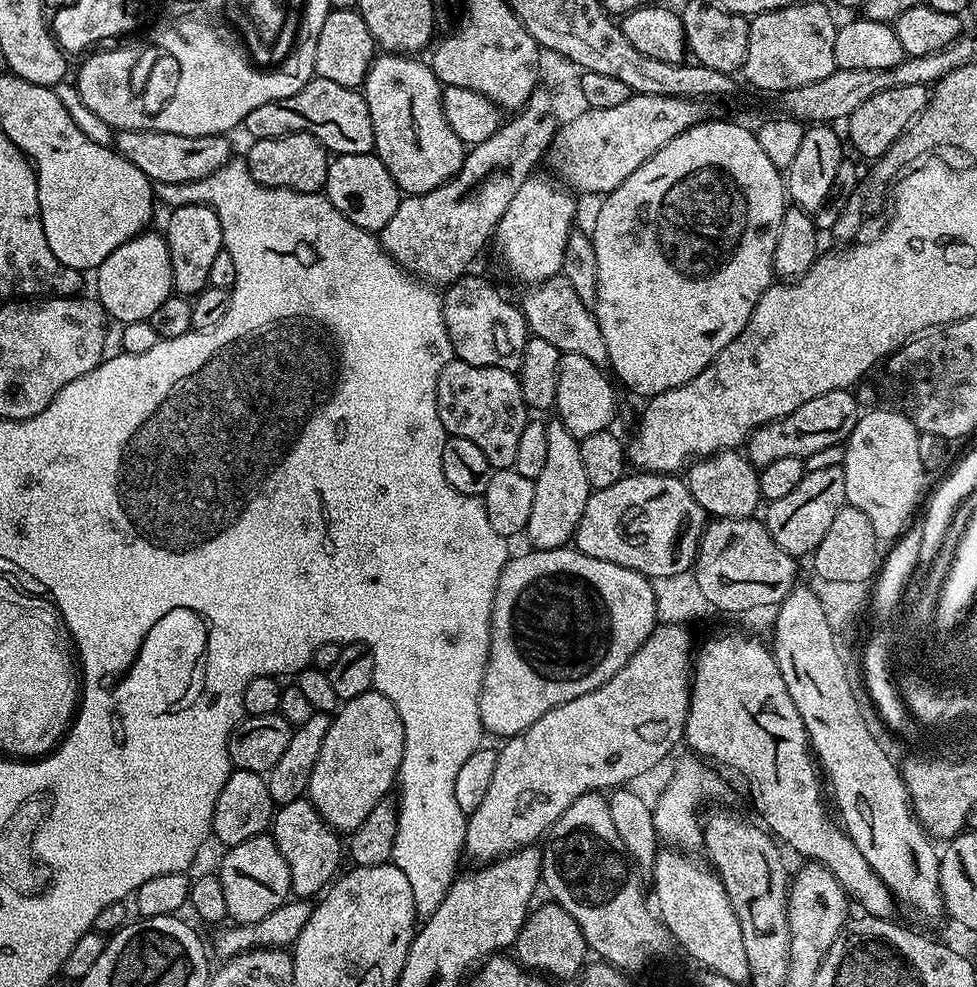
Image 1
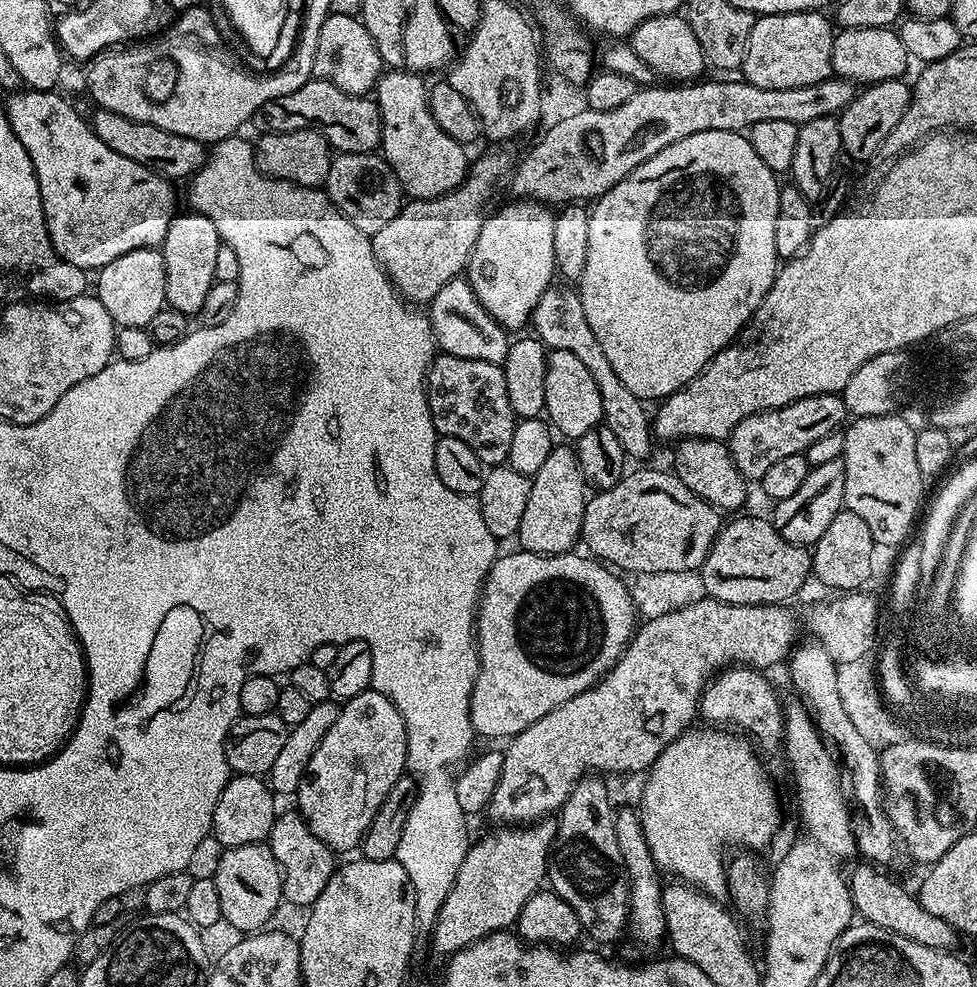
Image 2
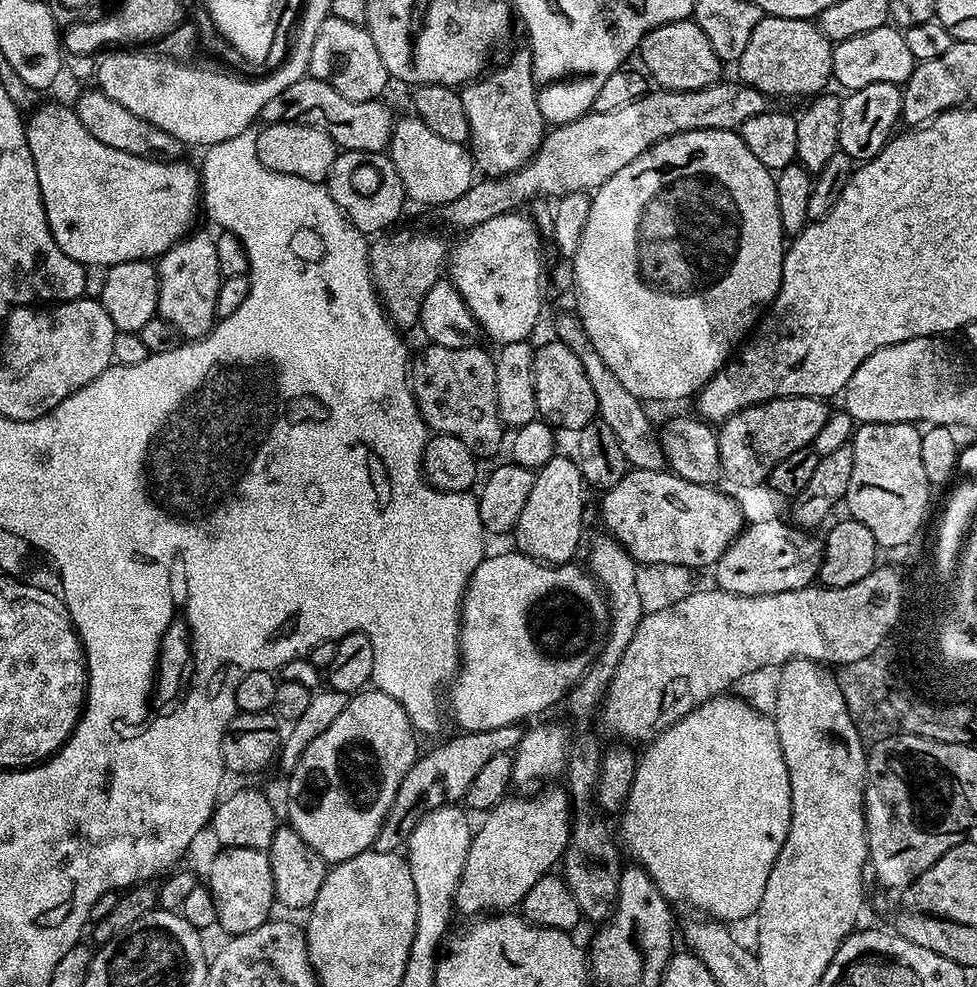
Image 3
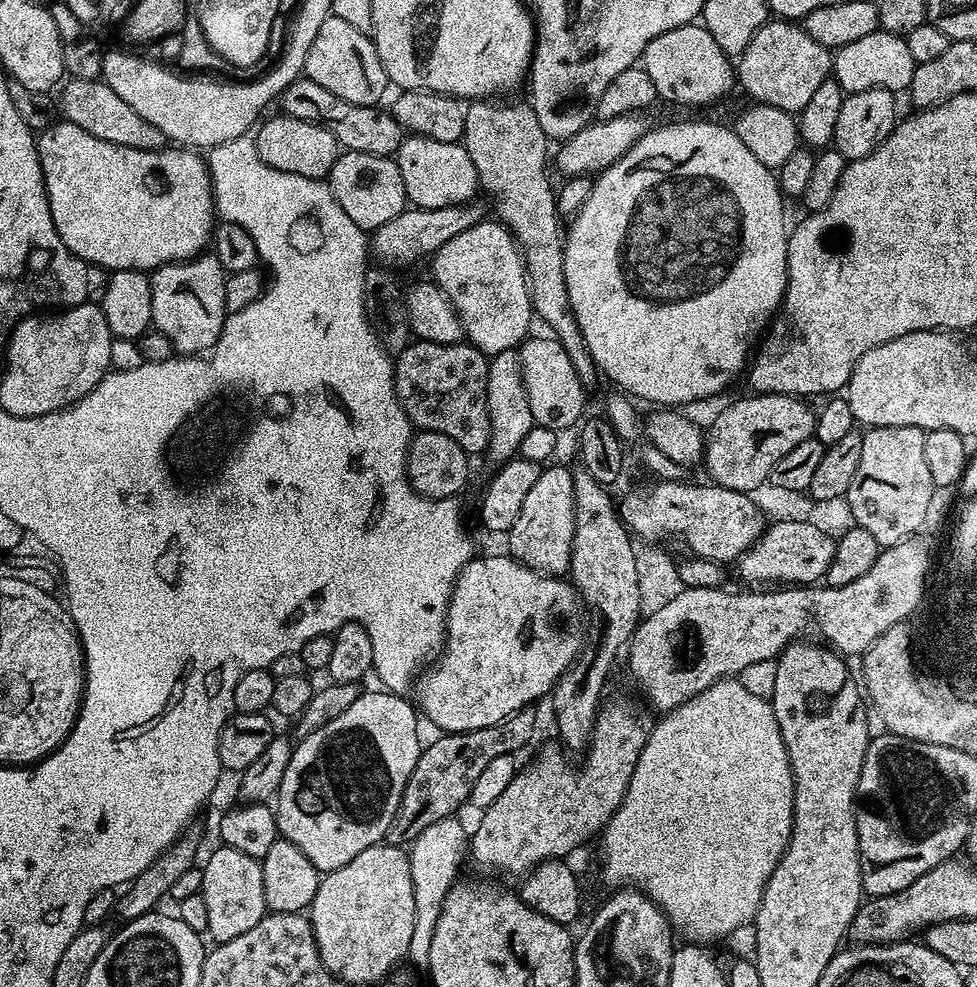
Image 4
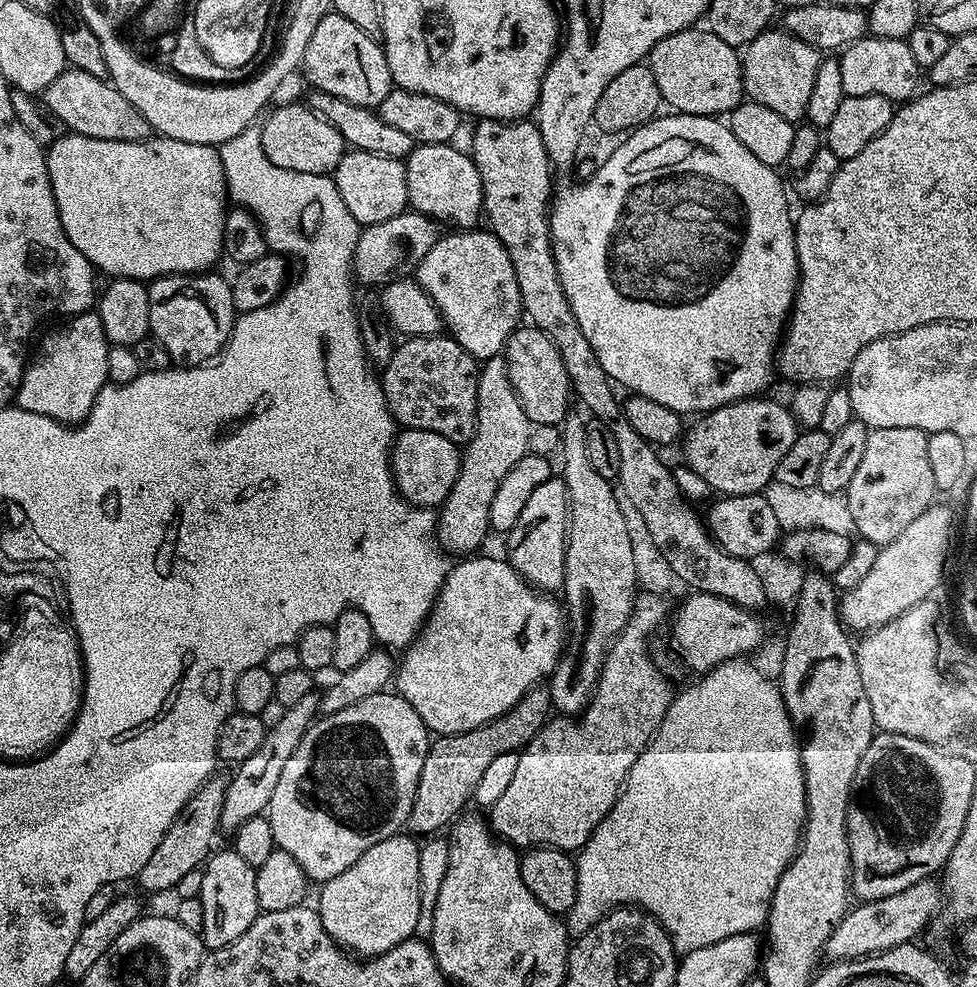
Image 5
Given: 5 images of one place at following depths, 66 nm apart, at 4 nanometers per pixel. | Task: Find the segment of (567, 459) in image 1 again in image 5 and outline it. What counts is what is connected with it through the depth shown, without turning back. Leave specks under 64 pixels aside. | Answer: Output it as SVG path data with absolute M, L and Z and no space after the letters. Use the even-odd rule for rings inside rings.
M553 478L542 482L542 486L530 494L506 540L508 565L523 578L525 584L545 594L556 594L563 589L568 545L568 495L563 479Z

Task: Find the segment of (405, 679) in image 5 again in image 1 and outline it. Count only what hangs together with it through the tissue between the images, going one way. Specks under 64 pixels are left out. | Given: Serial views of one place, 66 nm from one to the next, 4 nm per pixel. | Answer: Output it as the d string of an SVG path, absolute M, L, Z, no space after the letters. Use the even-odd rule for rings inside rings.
M575 546L541 548L528 550L525 556L513 555L498 578L496 597L492 603L492 641L490 642L486 674L480 691L480 717L485 733L492 735L493 732L494 735L500 736L499 738L517 736L519 732L524 732L534 722L538 722L538 718L542 718L542 714L602 686L610 678L614 678L614 674L618 674L618 670L622 670L622 666L626 666L626 662L636 653L638 646L642 646L642 642L646 642L649 634L656 629L657 623L654 584L649 577L643 576L640 572L623 568L614 562L602 562L602 558L590 558L579 552Z

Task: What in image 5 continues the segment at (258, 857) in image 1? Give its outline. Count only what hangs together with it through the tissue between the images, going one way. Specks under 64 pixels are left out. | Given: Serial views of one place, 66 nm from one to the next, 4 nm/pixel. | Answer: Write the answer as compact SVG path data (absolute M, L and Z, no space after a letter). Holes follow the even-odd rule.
M216 850L209 855L203 872L204 877L201 878L198 889L202 902L202 930L198 935L203 940L205 949L228 948L230 942L242 938L242 934L246 934L257 916L261 915L256 869L236 852Z

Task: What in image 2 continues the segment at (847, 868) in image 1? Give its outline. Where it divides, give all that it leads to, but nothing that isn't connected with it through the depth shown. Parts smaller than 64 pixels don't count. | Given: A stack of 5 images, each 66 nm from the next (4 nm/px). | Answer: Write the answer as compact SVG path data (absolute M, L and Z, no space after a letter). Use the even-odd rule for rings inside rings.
M747 666L723 669L705 688L703 696L700 697L698 712L701 717L708 719L705 721L709 725L731 725L733 729L747 734L758 742L761 753L779 753L784 739L784 704L779 694L772 689L771 682L764 676L767 675L763 671ZM860 862L853 872L851 869L848 889L852 895L855 915L861 921L882 926L882 930L890 930L894 934L902 934L902 938L910 938L912 942L922 942L922 946L934 946L936 950L952 950L957 947L956 929L942 918L930 914L930 910L923 908L913 893L911 896L898 881L891 880L875 863Z

